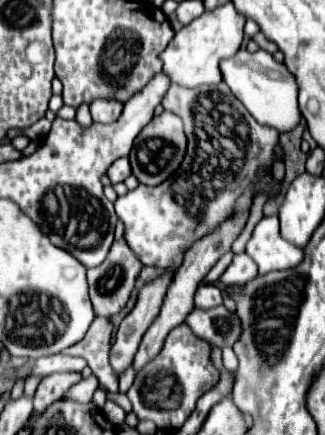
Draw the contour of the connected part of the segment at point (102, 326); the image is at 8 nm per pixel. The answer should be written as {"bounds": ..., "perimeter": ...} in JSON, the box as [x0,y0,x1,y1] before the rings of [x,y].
{"bounds":[64,317,118,393],"perimeter":[[[94,317],[86,337],[76,345],[68,347],[64,353],[72,357],[84,357],[92,373],[100,379],[100,385],[104,385],[110,393],[118,393],[118,375],[114,375],[116,371],[108,361],[112,347],[112,331],[114,325],[110,317]]]}

